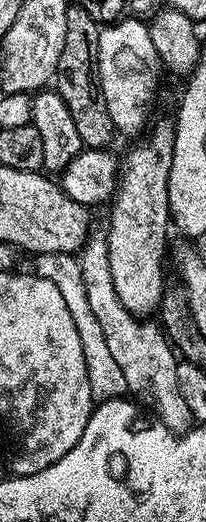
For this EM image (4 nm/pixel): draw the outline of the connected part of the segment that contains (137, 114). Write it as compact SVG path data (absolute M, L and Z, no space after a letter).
M122 18L102 27L99 34L99 82L103 102L107 102L107 114L111 114L111 122L118 133L126 132L136 137L146 131L145 107L157 92L157 75L160 72L163 72L163 65L144 19Z

